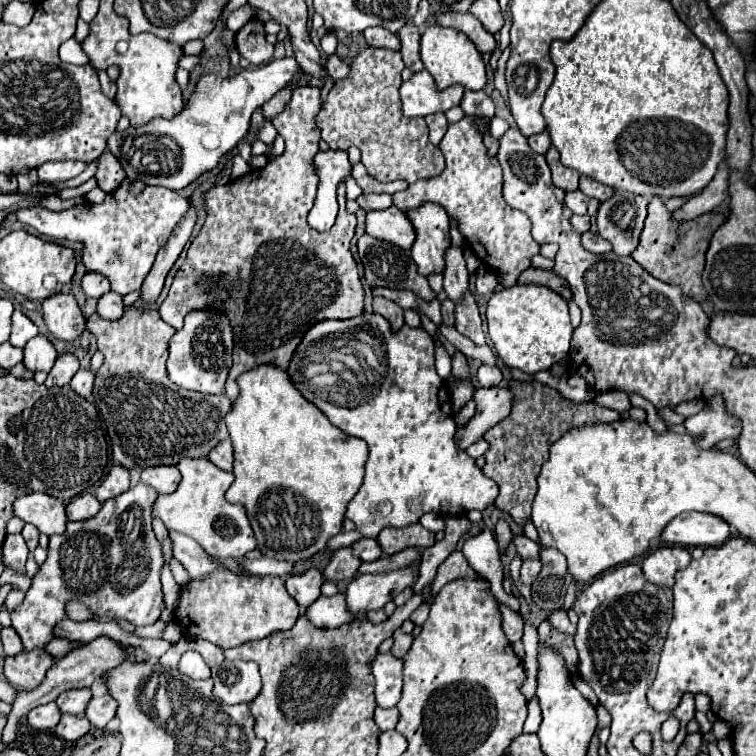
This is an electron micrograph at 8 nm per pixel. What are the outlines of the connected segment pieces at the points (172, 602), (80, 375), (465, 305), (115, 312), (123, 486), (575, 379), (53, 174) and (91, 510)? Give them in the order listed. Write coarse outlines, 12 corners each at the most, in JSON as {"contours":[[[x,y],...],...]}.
{"contours":[[[167,563],[161,575],[165,605],[175,611],[181,587],[175,583]],[[79,369],[70,382],[71,388],[89,402],[95,375]],[[471,291],[455,307],[455,329],[475,345],[487,345]],[[109,291],[97,299],[101,319],[119,319],[125,311],[121,295]],[[113,465],[95,497],[105,503],[129,489],[131,471]],[[539,371],[533,381],[547,381],[565,399],[585,403],[595,397],[575,373],[553,377]],[[85,161],[41,165],[39,181],[69,181],[87,167]],[[91,493],[67,503],[67,519],[83,521],[93,517],[101,503]]]}

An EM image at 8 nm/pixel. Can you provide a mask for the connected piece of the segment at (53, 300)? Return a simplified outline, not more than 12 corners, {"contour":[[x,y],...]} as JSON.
{"contour":[[69,293],[43,301],[47,329],[61,341],[85,331],[85,317]]}

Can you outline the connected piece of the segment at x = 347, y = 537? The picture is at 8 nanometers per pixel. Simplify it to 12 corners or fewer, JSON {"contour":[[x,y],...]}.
{"contour":[[357,529],[341,531],[327,543],[327,549],[337,551],[361,539]]}

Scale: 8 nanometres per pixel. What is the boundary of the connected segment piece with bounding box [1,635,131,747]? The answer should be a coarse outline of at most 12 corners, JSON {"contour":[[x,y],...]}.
{"contour":[[95,637],[55,661],[33,691],[19,691],[3,731],[17,723],[33,707],[77,687],[91,687],[127,661],[129,645]]}

